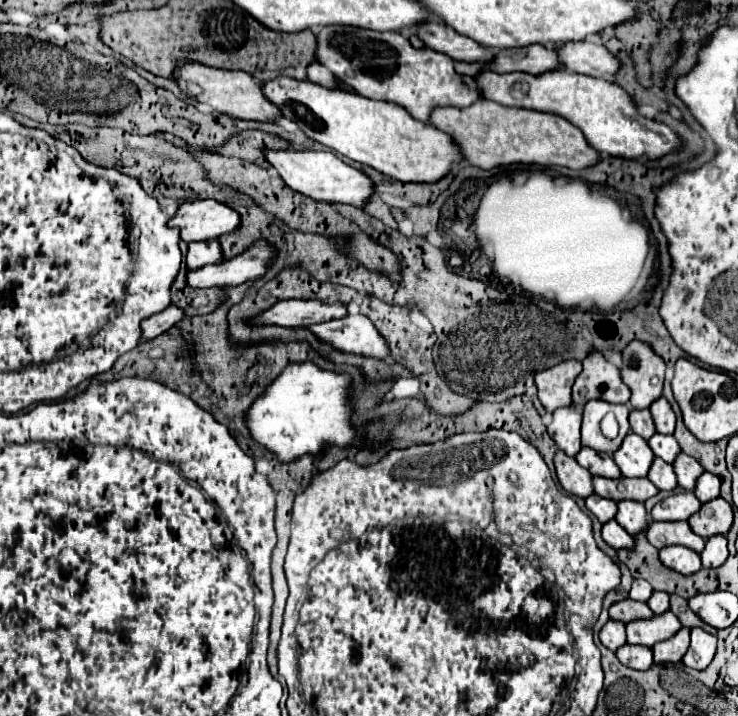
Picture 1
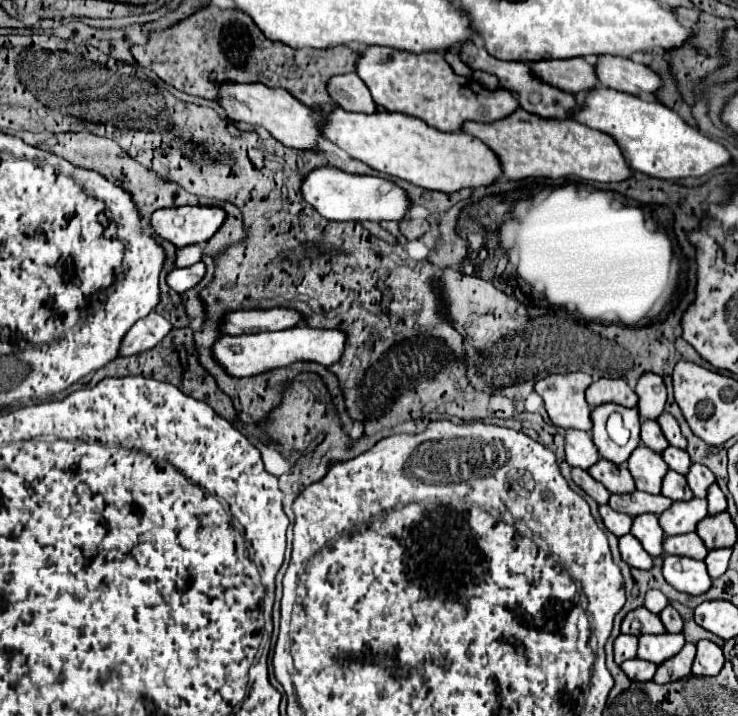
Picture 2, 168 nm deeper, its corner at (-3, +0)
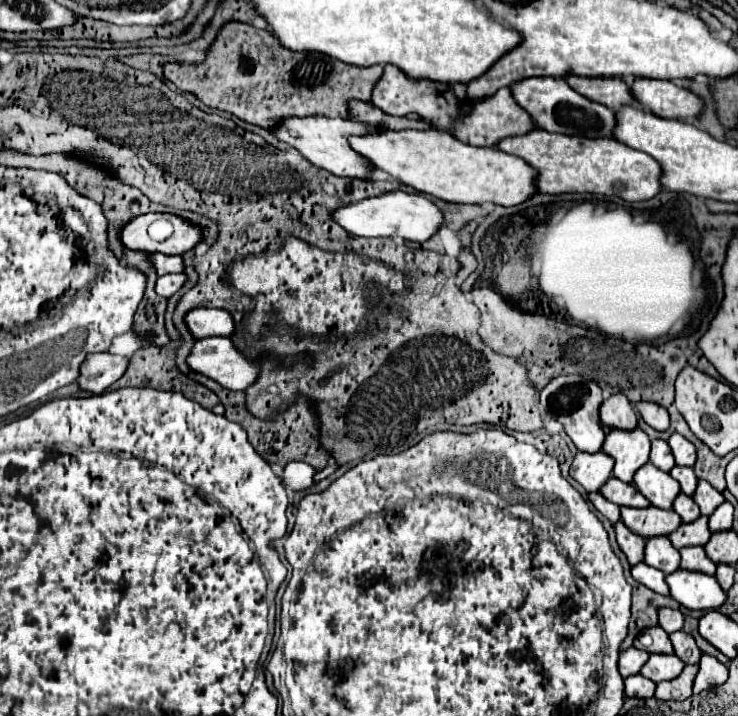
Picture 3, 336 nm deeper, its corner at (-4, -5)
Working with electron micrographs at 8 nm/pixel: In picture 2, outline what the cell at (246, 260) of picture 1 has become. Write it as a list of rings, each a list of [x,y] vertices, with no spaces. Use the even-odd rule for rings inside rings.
[[[197,263],[191,267],[183,267],[183,269],[173,269],[167,277],[167,285],[177,291],[177,293],[185,293],[187,289],[195,287],[203,277],[205,277],[205,265]]]

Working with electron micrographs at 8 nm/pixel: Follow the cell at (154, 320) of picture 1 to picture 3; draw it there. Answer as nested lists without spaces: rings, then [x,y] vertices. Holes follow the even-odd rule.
[[[88,354],[82,362],[80,376],[76,378],[76,384],[80,390],[90,394],[102,394],[110,384],[114,384],[126,370],[128,358],[124,356],[112,356],[112,354]]]

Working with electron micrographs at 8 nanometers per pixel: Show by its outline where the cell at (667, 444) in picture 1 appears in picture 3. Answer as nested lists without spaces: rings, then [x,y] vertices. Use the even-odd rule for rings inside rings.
[[[674,466],[674,468],[670,470],[670,476],[672,476],[672,478],[676,478],[676,480],[680,482],[680,486],[682,486],[682,492],[684,492],[686,496],[692,496],[692,494],[696,492],[698,478],[696,478],[696,474],[694,474],[694,470],[692,470],[692,468]]]

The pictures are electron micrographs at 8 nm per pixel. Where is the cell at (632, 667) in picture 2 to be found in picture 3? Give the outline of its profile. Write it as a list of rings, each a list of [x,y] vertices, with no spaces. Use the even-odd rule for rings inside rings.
[[[640,674],[630,676],[626,680],[626,696],[628,698],[652,698],[654,696],[654,682],[650,682],[648,678],[642,678]]]

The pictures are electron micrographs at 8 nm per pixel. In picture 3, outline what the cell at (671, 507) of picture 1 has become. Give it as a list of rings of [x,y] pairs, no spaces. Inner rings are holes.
[[[698,518],[698,522],[682,524],[674,534],[670,534],[670,542],[676,550],[686,548],[686,546],[704,546],[710,540],[710,530],[708,530],[708,520]]]

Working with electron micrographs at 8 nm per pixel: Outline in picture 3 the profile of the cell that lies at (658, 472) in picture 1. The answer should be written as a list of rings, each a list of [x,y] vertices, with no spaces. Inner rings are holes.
[[[678,494],[678,498],[674,500],[674,512],[678,512],[684,522],[694,522],[700,516],[696,502],[692,498],[686,498],[684,494]]]

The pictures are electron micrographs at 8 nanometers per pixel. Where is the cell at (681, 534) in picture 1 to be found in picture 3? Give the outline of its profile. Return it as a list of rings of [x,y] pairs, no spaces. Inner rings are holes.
[[[692,546],[686,550],[680,550],[682,556],[682,568],[690,570],[690,572],[704,572],[708,576],[714,576],[716,566],[714,562],[710,562],[710,558],[706,558],[706,552],[702,546]]]

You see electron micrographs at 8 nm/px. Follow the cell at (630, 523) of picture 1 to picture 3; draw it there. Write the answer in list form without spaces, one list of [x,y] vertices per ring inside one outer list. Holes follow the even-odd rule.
[[[650,538],[646,542],[646,560],[648,566],[662,570],[664,574],[672,574],[680,568],[680,554],[674,550],[668,538]]]

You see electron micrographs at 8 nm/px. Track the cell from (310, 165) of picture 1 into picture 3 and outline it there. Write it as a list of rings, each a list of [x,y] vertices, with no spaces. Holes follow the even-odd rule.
[[[402,190],[338,208],[334,212],[334,220],[344,230],[348,230],[350,234],[356,234],[356,236],[390,238],[396,234],[398,238],[408,240],[408,242],[426,242],[444,226],[444,214],[440,212],[440,208],[434,202],[430,202],[426,196],[408,194]]]

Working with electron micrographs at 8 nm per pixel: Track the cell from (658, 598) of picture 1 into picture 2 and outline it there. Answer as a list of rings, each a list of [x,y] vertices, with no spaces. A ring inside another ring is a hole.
[[[667,605],[667,607],[659,613],[659,617],[661,617],[661,621],[663,621],[663,625],[665,625],[665,629],[667,629],[669,633],[679,633],[679,631],[683,629],[683,619],[681,619],[681,615],[679,615],[671,605]]]

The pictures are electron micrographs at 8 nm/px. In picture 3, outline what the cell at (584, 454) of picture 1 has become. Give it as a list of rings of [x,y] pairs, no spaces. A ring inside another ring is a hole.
[[[610,478],[610,482],[602,486],[600,494],[618,506],[628,506],[628,508],[648,508],[650,506],[650,502],[636,490],[634,484],[626,486],[624,482],[618,482],[618,478]]]

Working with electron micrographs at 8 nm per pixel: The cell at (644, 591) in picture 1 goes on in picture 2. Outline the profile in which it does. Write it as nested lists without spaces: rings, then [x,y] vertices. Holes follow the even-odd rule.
[[[649,589],[649,591],[645,593],[645,607],[647,607],[649,611],[653,611],[653,613],[659,613],[667,603],[669,603],[667,597],[665,597],[661,591],[657,591],[657,589]]]

